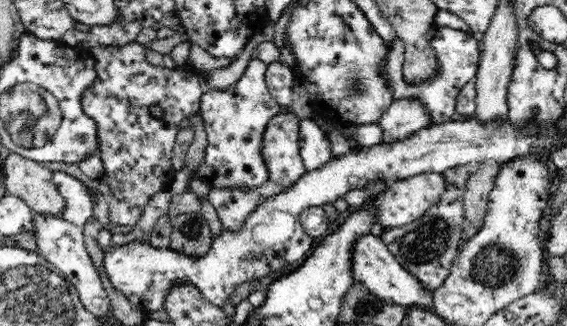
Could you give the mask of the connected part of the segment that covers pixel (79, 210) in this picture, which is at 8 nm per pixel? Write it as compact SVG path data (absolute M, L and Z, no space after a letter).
M53 171L52 182L56 185L59 193L66 198L66 209L62 211L60 217L82 228L88 218L93 216L92 190L82 181L78 181L76 177L72 177L64 171Z

